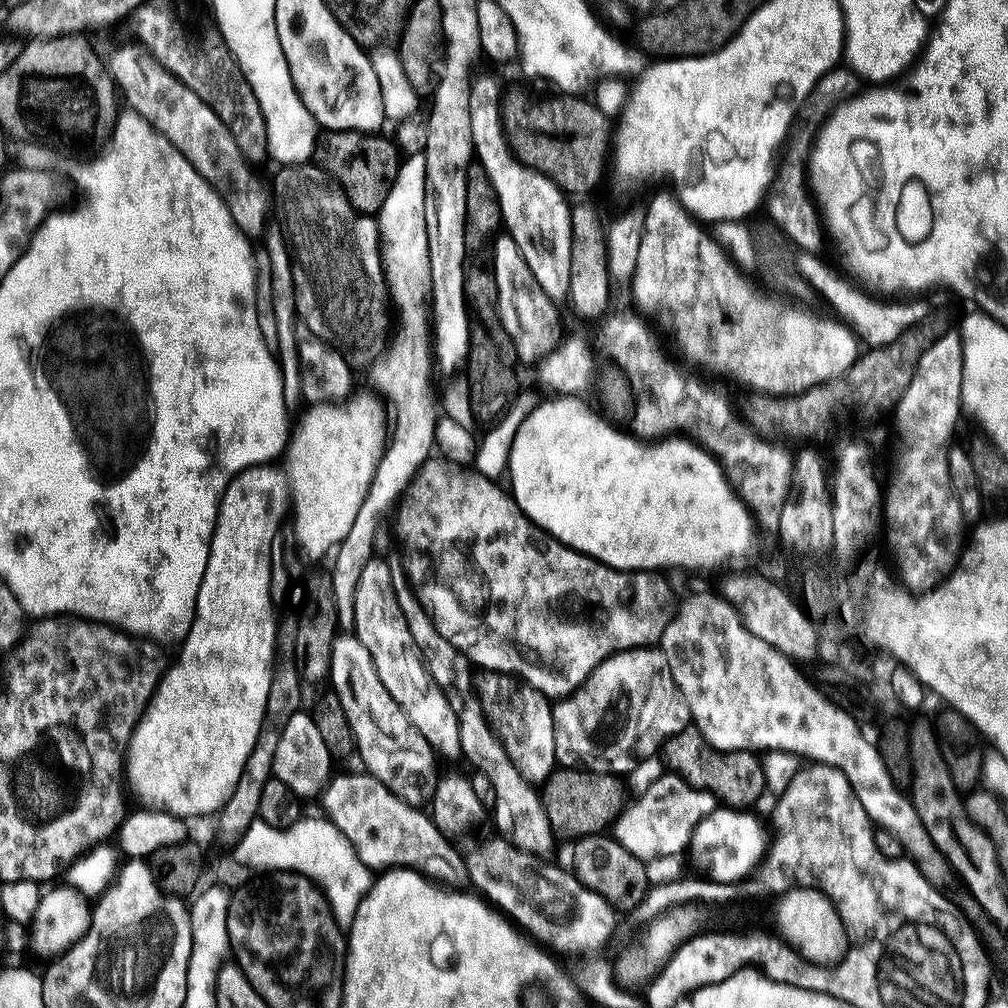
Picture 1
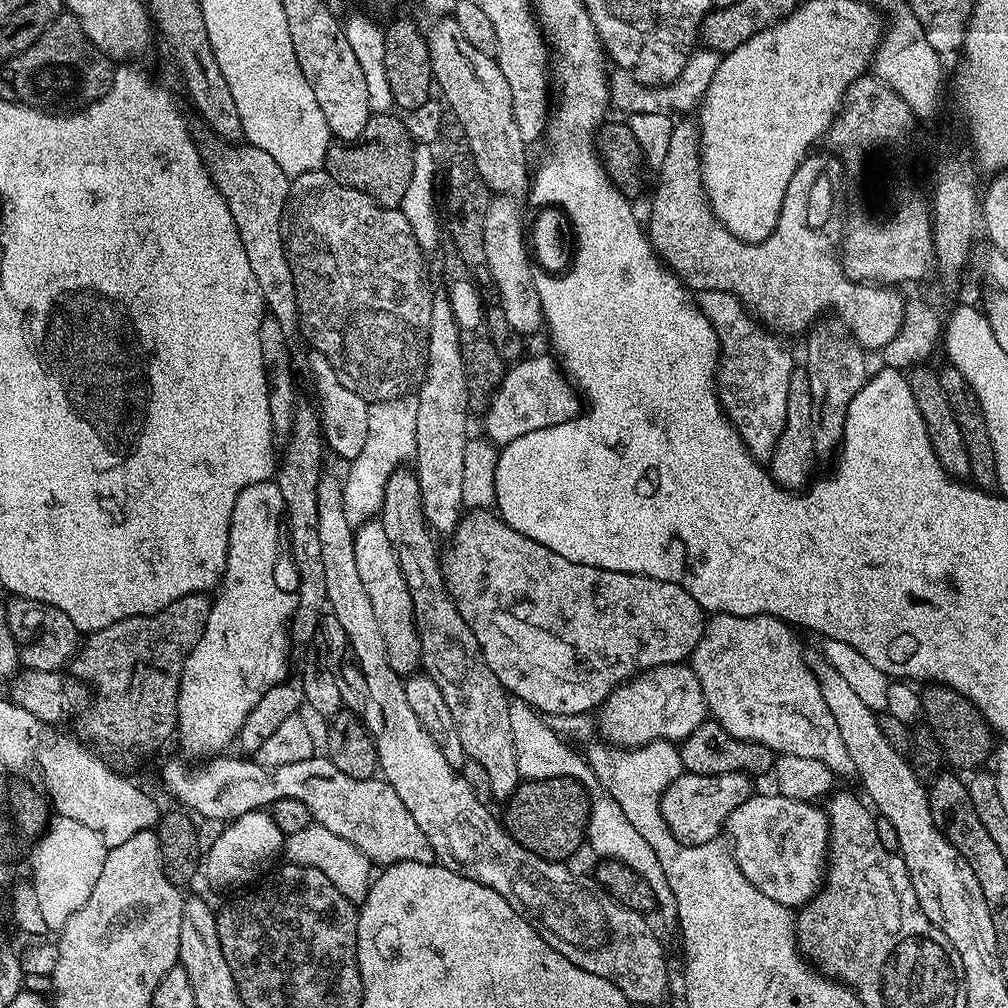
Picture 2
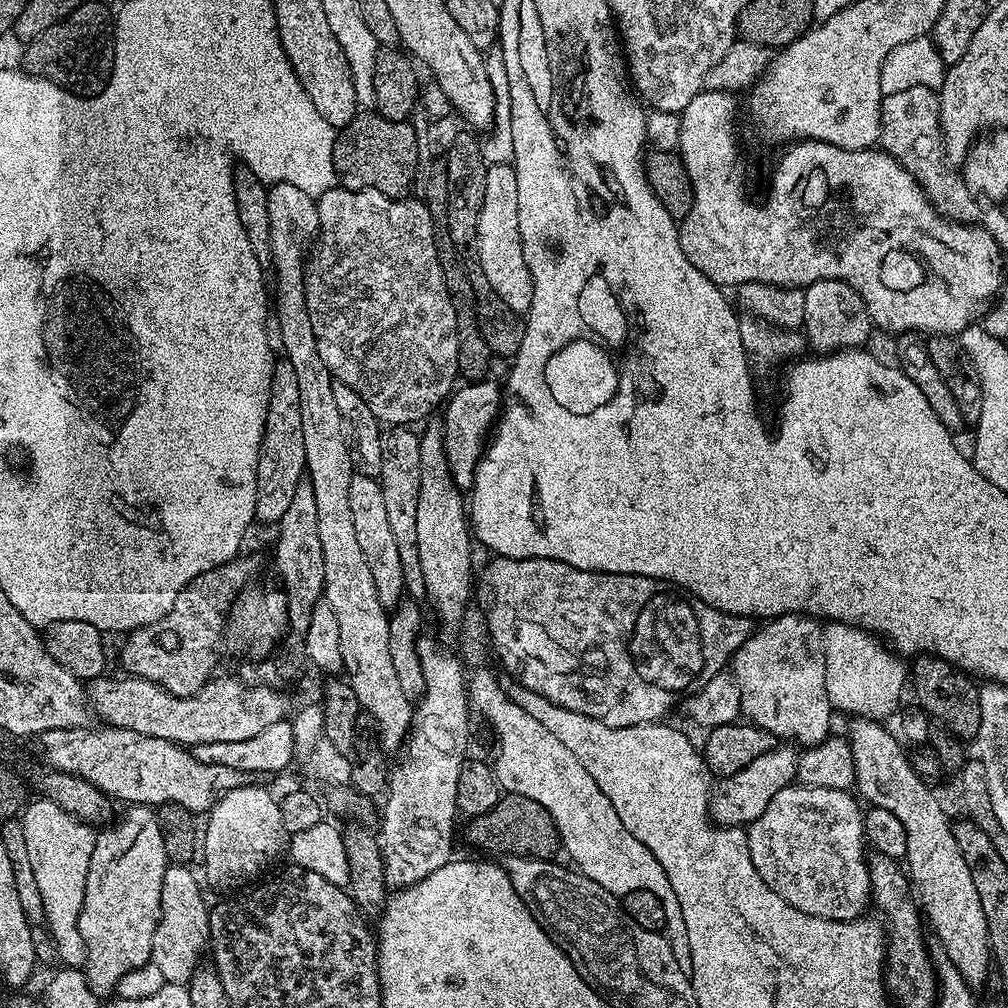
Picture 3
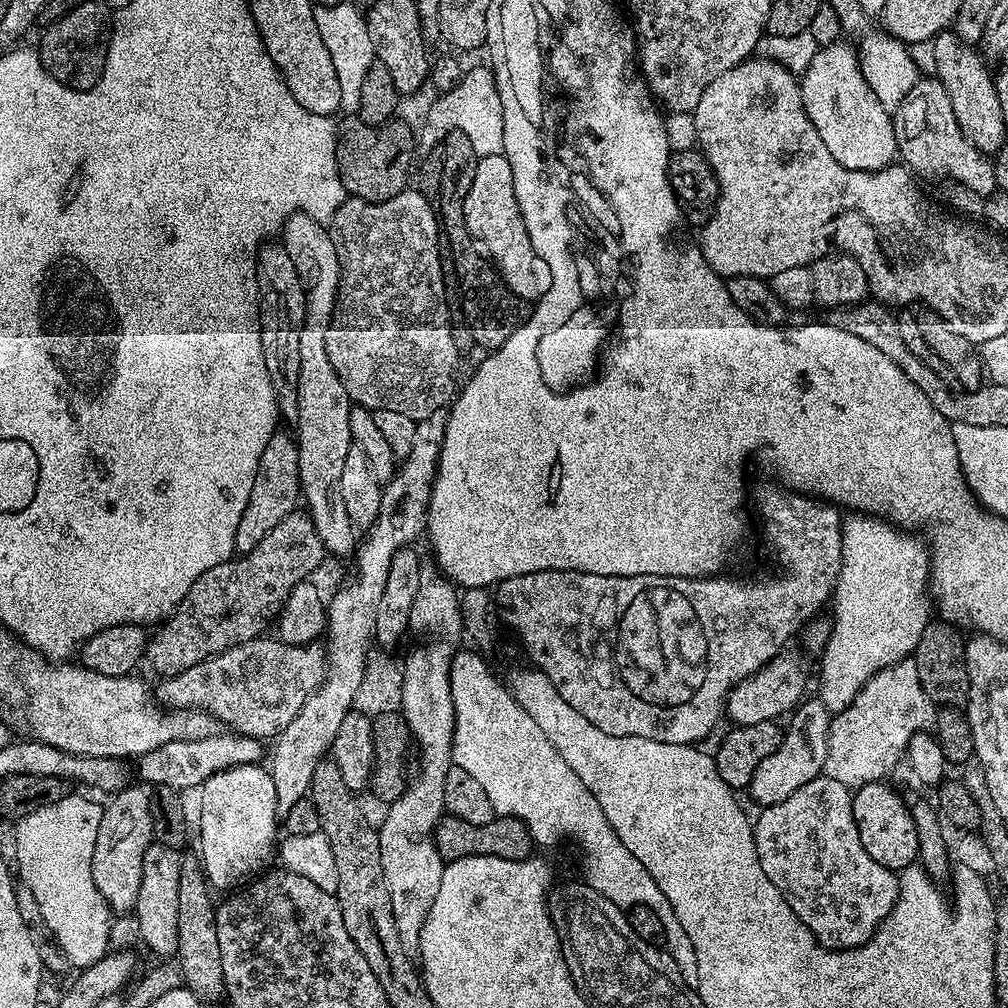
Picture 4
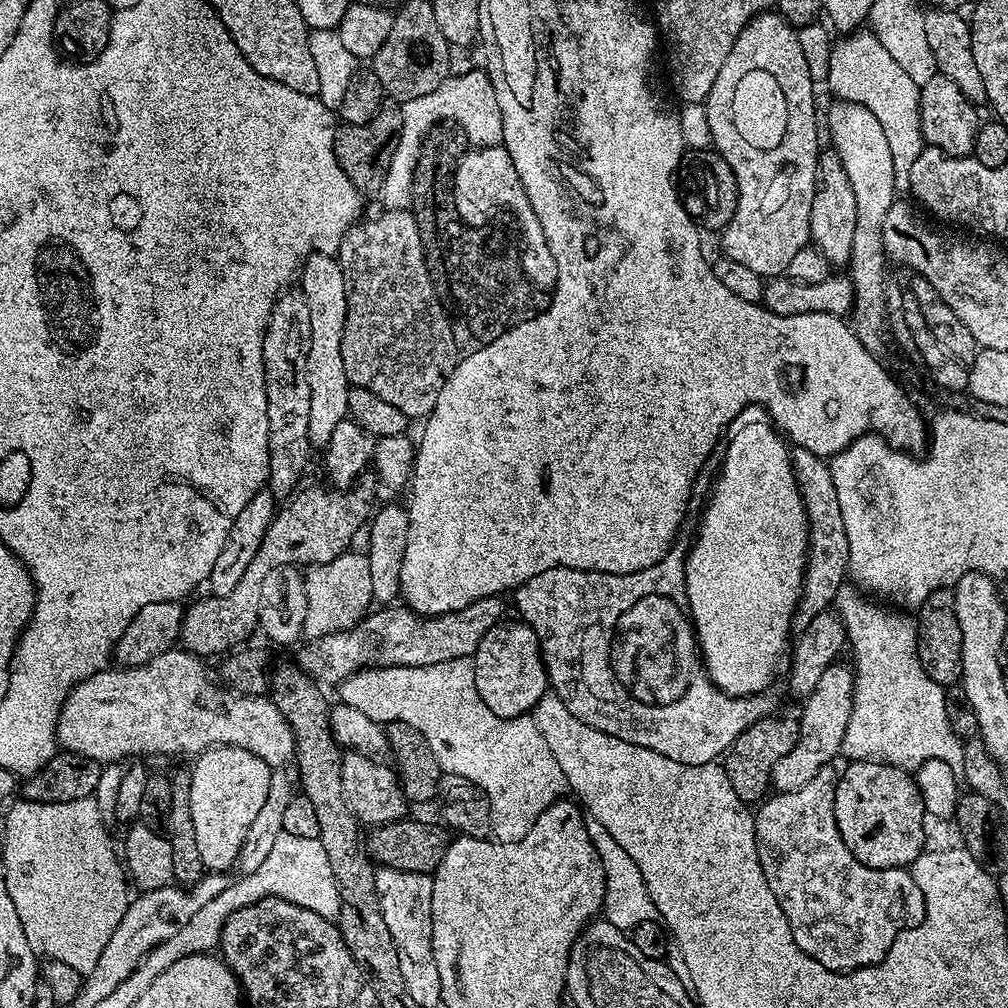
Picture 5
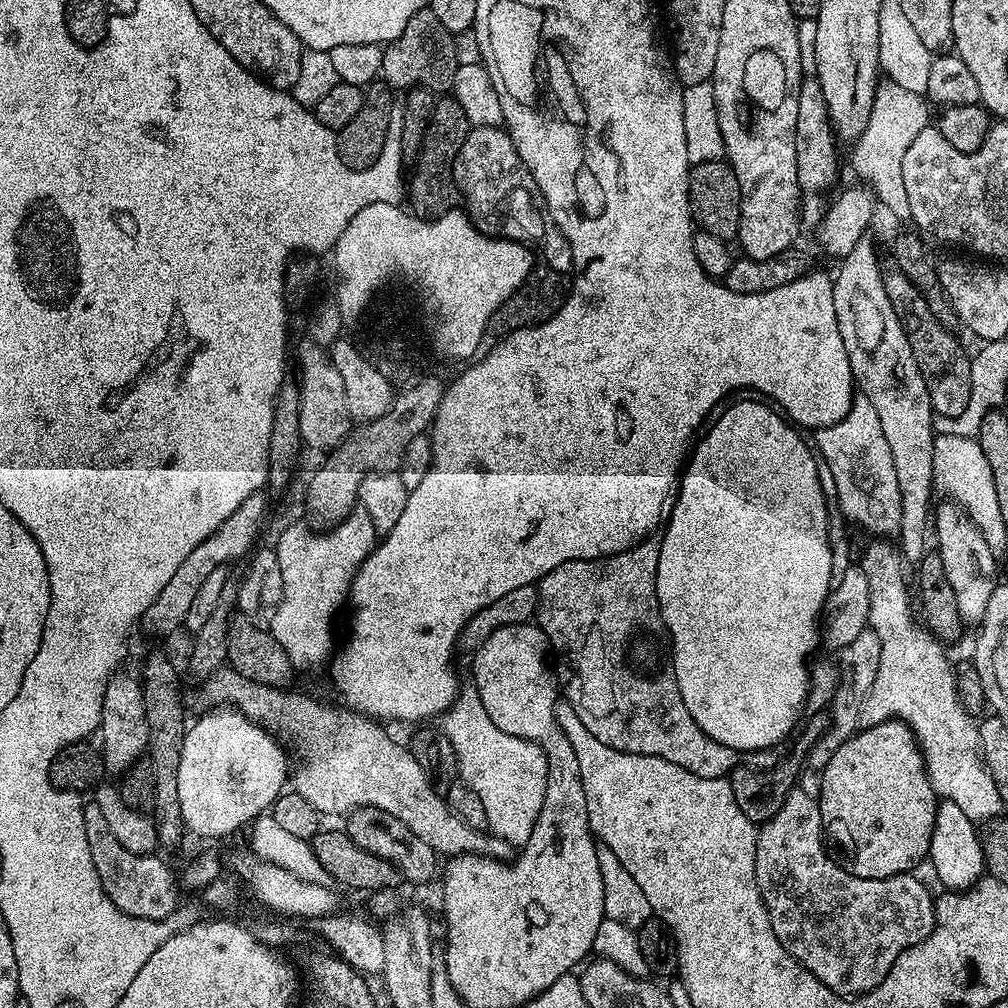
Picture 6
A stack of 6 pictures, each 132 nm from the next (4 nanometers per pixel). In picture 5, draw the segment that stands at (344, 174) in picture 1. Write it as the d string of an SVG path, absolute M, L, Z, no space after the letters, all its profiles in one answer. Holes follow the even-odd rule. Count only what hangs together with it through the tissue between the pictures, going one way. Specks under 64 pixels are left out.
M385 106L370 118L370 122L361 124L341 123L334 134L334 158L338 166L350 178L350 182L361 194L367 192L379 193L388 183L388 171L392 155L396 149L396 138L400 134L402 126L402 114L396 106ZM380 188L380 189L379 189Z

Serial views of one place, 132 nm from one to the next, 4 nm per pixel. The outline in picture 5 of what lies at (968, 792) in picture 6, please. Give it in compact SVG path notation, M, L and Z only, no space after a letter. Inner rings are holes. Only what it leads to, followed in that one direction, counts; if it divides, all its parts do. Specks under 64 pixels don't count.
M845 582L838 590L834 608L844 621L846 640L850 645L850 652L852 648L853 658L856 659L850 722L846 722L841 753L845 757L848 755L849 761L878 760L905 770L918 769L927 760L941 760L958 774L963 773L964 744L956 737L954 730L950 730L950 722L946 718L945 689L922 670L922 662L916 649L915 623L900 613L903 611L877 602L852 582Z

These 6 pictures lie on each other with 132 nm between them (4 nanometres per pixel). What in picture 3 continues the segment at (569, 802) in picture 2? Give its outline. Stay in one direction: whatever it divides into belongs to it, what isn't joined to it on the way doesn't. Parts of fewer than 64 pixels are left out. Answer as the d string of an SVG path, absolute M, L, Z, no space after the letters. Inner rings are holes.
M501 795L497 804L488 813L471 817L467 821L468 840L484 852L500 852L510 856L529 856L535 860L552 860L555 852L561 851L560 835L554 826L554 818L534 798Z

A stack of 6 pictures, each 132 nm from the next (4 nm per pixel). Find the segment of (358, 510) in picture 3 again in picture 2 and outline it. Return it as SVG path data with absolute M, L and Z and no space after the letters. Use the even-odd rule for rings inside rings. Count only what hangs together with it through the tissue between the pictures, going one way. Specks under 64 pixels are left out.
M373 518L359 525L354 532L354 562L358 562L358 574L362 577L362 587L370 598L374 614L378 617L378 626L382 626L382 638L386 638L386 654L390 658L390 666L401 678L415 673L421 667L420 635L416 629L414 606L410 598L410 590L406 586L406 578L402 578L402 570L398 566L398 558L394 554L394 546L390 546L390 537L382 530L382 522Z

